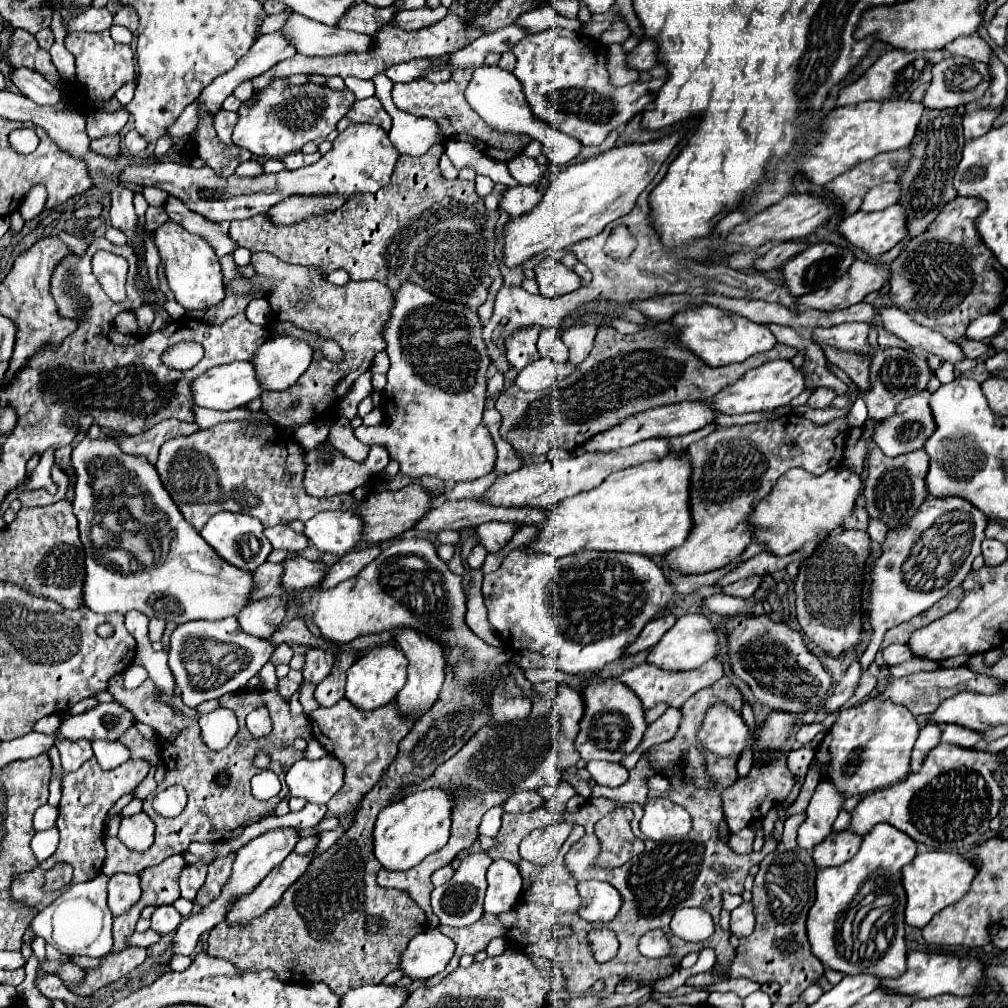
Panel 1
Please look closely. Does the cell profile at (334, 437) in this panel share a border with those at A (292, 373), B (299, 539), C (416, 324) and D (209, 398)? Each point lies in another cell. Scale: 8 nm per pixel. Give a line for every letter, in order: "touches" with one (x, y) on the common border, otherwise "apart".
A: apart
B: apart
C: touches (359, 439)
D: apart

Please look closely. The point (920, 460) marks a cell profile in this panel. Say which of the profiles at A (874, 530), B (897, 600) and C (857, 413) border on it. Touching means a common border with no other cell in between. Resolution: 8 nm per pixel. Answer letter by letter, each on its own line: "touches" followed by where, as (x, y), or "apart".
A: touches (881, 521)
B: touches (913, 516)
C: apart

